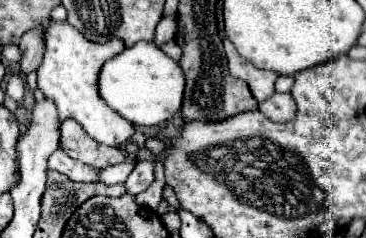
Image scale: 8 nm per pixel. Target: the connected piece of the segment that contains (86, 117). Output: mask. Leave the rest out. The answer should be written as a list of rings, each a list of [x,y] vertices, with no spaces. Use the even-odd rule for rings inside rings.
[[[49,19],[43,27],[43,43],[45,43],[45,53],[43,61],[37,67],[37,83],[39,89],[45,93],[47,99],[51,99],[57,105],[59,113],[59,123],[63,119],[75,119],[95,141],[121,147],[125,141],[133,137],[133,125],[119,117],[115,111],[111,111],[103,99],[97,93],[97,75],[107,57],[113,57],[125,49],[123,41],[113,39],[105,45],[87,41],[79,29],[69,25],[67,21],[55,21]]]

